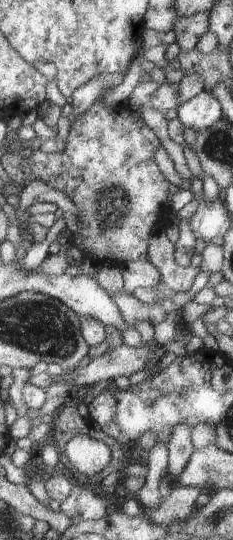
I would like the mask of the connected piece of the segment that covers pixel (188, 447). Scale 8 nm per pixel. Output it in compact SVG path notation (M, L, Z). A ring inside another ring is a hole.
M180 424L174 428L174 434L169 442L170 459L167 474L171 481L177 478L196 453L196 446L192 437L192 426Z

